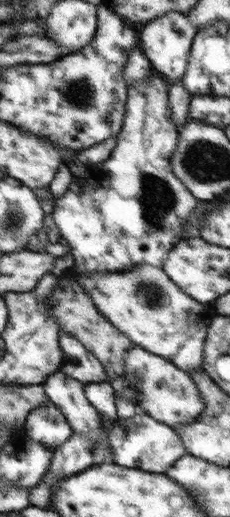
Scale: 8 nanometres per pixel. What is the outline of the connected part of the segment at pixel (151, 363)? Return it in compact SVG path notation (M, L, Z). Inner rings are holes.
M135 345L125 358L125 378L141 396L137 402L140 412L145 412L151 418L161 421L173 428L177 425L189 425L197 421L205 412L206 403L202 398L197 383L187 371L175 366L175 363Z

